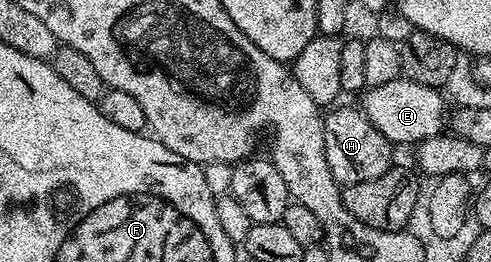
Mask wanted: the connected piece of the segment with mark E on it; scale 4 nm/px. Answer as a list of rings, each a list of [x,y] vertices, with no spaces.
[[[406,77],[390,80],[390,84],[373,86],[363,91],[364,103],[362,109],[365,116],[386,136],[386,140],[393,144],[412,142],[419,144],[428,138],[442,133],[446,126],[446,98],[435,86],[418,84]]]

